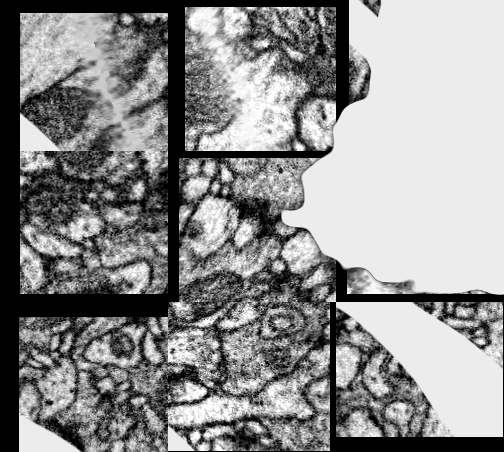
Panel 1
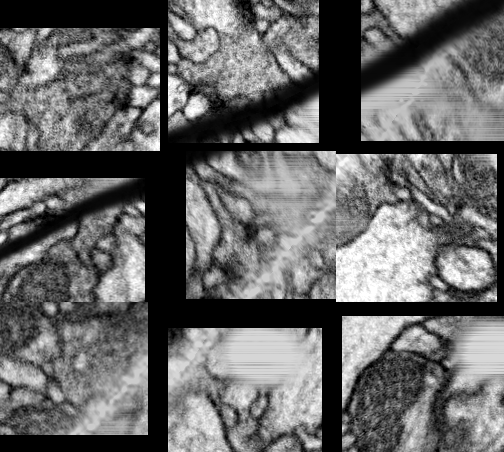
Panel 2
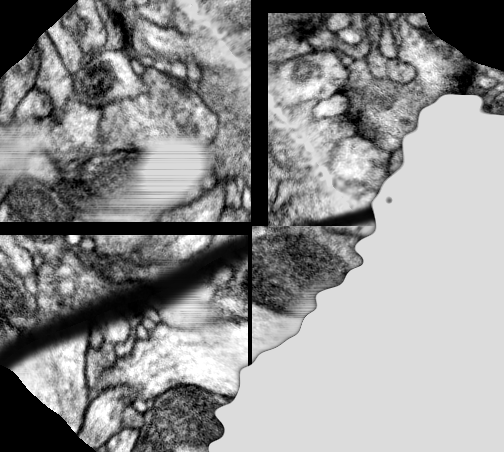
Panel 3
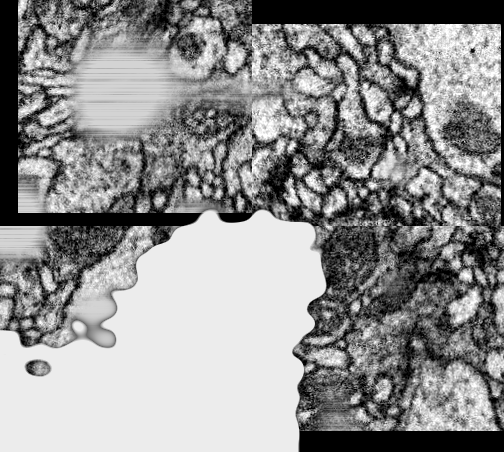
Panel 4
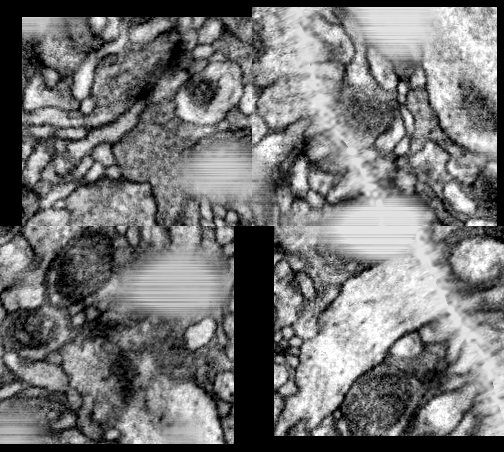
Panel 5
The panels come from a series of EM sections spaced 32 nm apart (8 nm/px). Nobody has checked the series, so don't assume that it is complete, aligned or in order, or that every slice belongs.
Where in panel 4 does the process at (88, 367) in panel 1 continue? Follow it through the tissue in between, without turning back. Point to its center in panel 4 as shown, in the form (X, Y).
(263, 175)

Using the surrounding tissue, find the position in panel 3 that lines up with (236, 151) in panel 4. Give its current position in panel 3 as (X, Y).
(299, 200)

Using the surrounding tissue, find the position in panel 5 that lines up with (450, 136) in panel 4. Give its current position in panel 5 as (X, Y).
(455, 113)

